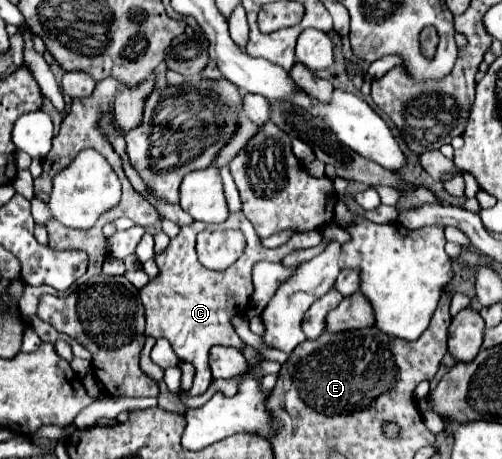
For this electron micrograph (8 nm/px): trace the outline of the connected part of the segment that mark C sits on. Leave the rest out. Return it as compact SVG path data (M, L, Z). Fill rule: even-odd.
M242 211L232 213L224 223L220 225L208 225L194 221L192 225L186 225L180 229L180 233L170 241L166 251L154 256L160 269L158 277L152 279L146 287L140 289L140 299L146 307L146 337L166 337L176 355L182 361L188 361L196 367L192 389L184 395L196 397L202 395L210 385L210 367L208 367L208 351L212 345L234 345L236 349L244 349L246 343L236 335L236 329L232 325L232 319L240 313L246 313L246 309L252 303L252 267L258 261L282 261L286 255L298 251L316 247L322 241L318 231L304 231L294 235L288 243L276 249L266 249L260 241L260 237L254 233L252 223L246 219ZM204 229L239 229L246 235L246 249L244 255L226 271L210 271L204 265L200 265L196 257L196 235Z

